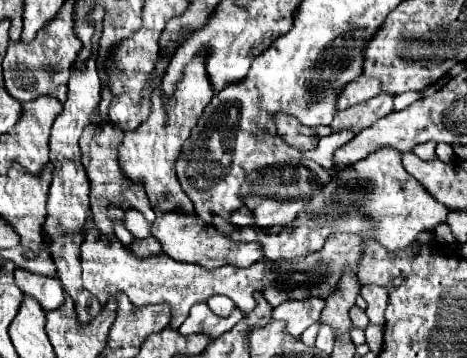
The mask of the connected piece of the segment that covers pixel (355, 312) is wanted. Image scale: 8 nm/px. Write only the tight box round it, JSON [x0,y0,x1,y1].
[350,305,370,329]

